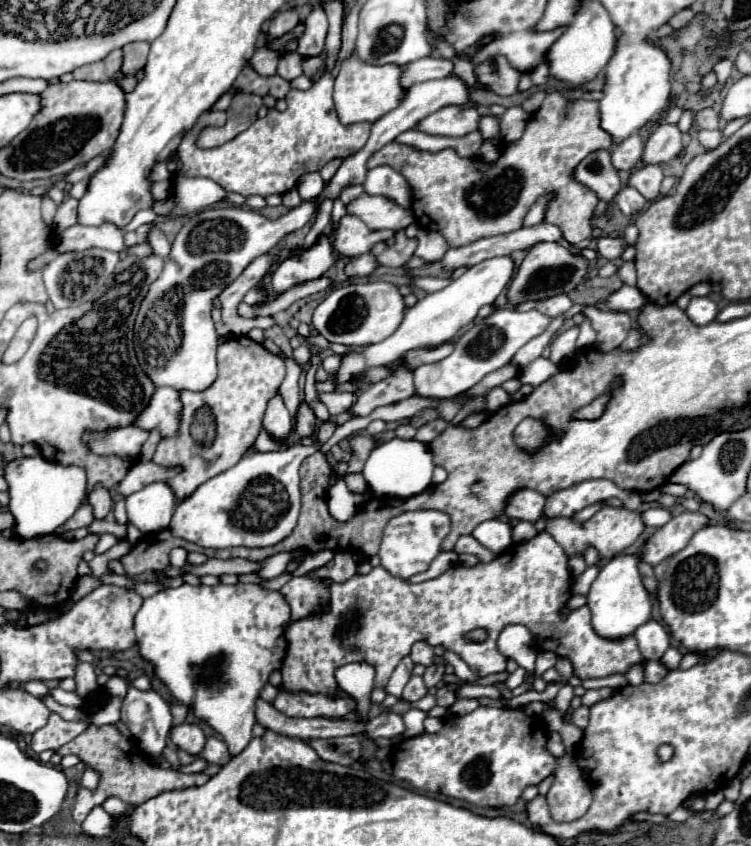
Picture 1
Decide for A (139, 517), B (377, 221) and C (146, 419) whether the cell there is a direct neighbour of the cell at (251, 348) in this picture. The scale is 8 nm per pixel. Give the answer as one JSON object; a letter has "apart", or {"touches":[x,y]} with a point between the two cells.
{"A":{"touches":[172,490]},"B":"apart","C":{"touches":[179,422]}}

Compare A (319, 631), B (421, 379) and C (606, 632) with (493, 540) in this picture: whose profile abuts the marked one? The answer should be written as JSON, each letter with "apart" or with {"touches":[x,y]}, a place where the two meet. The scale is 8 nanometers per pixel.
{"A":{"touches":[505,550]},"B":"apart","C":"apart"}

